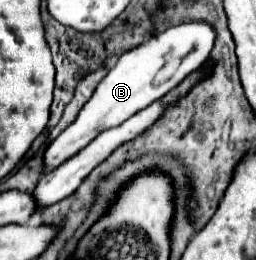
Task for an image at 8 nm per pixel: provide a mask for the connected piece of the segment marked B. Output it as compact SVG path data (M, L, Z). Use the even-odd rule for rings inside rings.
M181 22L149 36L139 46L121 54L115 66L107 72L107 76L97 84L93 96L83 106L77 120L49 144L49 148L45 150L45 168L51 170L63 164L83 146L87 146L89 140L93 140L99 132L119 126L135 112L147 108L151 100L165 96L171 88L175 88L175 84L179 84L187 74L191 74L209 58L215 38L217 32L209 22Z

